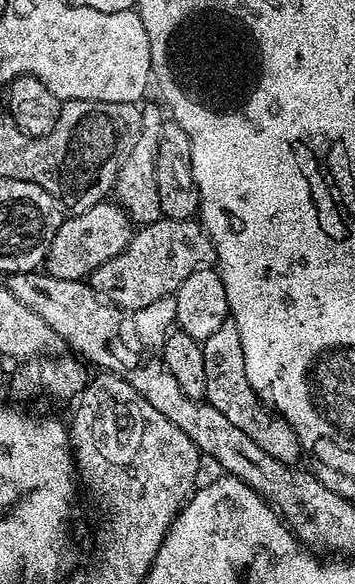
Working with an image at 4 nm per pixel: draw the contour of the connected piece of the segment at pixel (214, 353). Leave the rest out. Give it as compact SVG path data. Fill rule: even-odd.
M226 320L208 339L201 342L205 356L205 392L206 401L217 412L229 416L229 421L236 428L241 428L261 452L269 452L273 460L281 460L288 464L298 463L299 454L304 453L297 432L293 432L290 424L264 406L253 392L249 380L245 376L245 352L241 352L241 332L237 332L237 324Z

